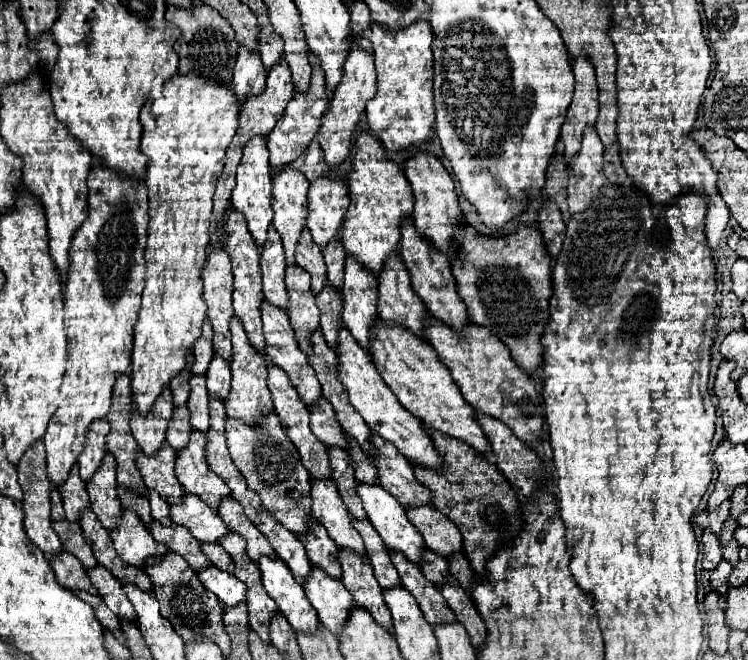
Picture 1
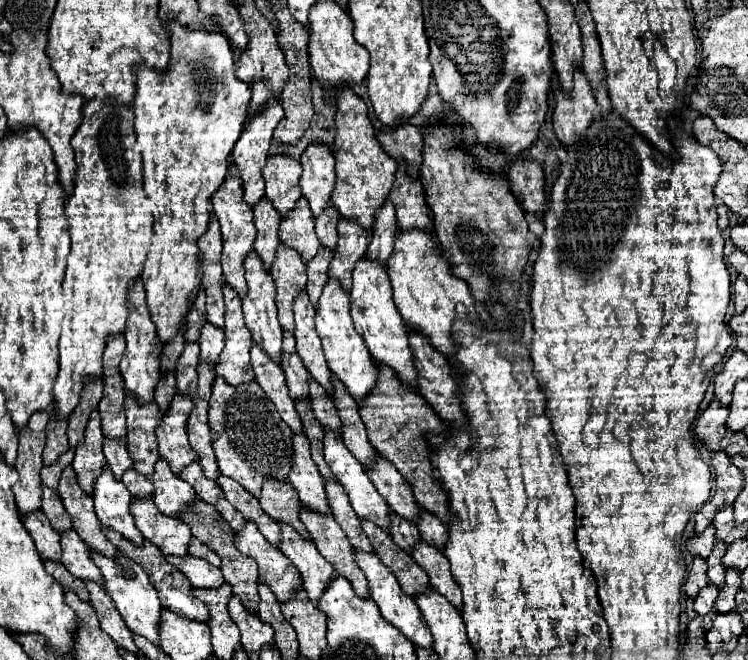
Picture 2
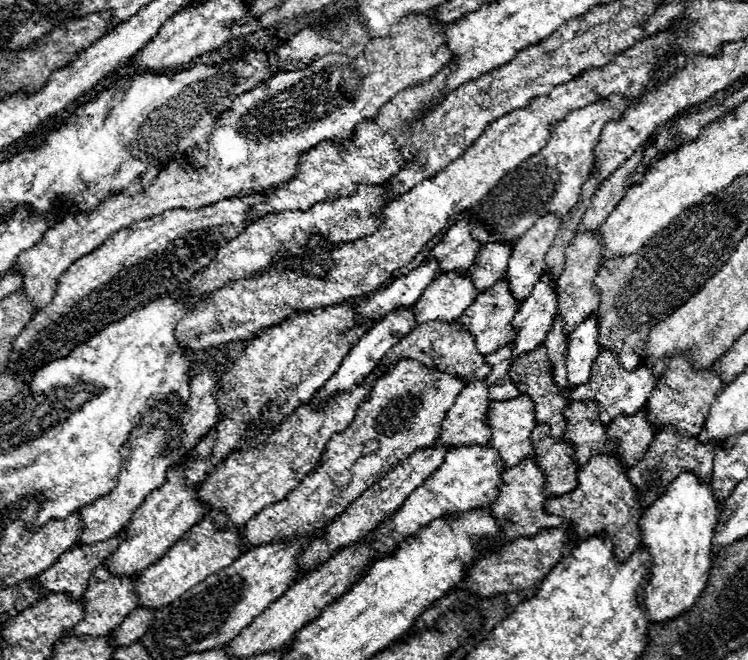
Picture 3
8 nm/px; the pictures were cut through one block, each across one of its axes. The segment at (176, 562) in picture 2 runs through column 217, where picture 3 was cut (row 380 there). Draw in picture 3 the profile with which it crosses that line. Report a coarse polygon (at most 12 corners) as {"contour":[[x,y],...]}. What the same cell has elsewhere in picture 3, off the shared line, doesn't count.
{"contour":[[590,314],[568,338],[568,386],[590,378],[600,354],[596,316]]}

